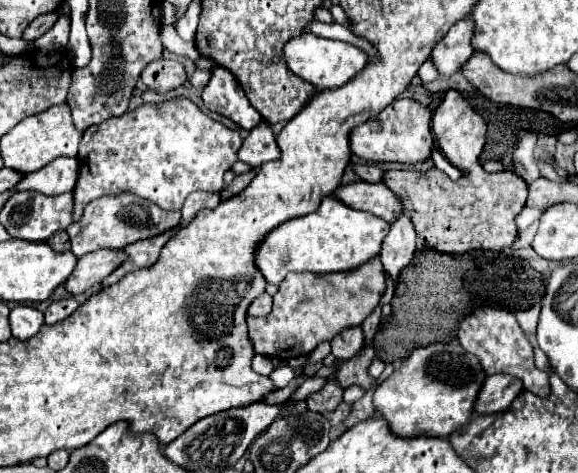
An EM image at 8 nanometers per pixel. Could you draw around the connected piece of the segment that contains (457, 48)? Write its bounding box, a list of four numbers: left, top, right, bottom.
[431,17,475,75]

